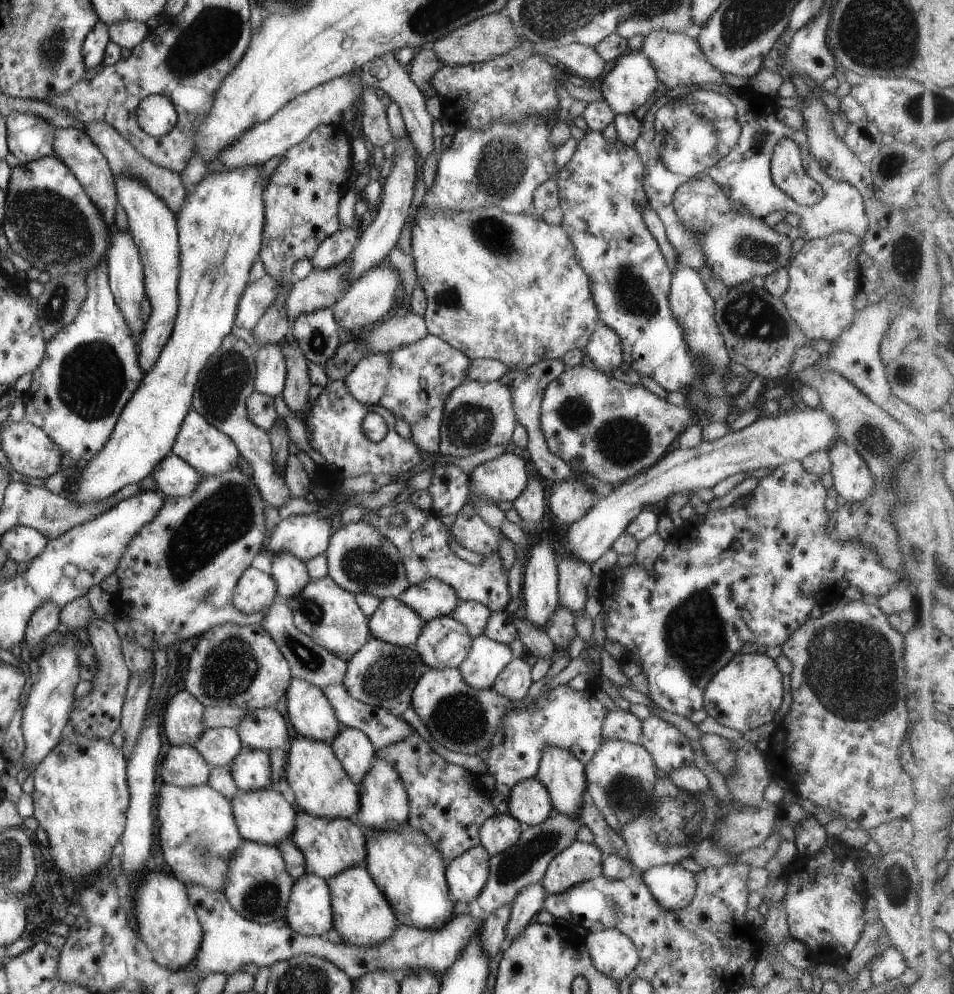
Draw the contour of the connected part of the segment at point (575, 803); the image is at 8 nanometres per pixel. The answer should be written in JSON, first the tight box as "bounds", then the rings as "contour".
{"bounds":[535,747,587,818],"contour":[[[547,747],[542,751],[535,777],[548,789],[558,813],[579,818],[587,787],[585,764],[570,751]]]}

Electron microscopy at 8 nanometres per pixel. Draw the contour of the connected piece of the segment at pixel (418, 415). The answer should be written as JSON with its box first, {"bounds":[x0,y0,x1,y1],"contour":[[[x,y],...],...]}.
{"bounds":[379,334,472,454],"contour":[[[432,334],[392,351],[390,356],[391,369],[379,403],[396,418],[408,422],[411,440],[420,451],[438,454],[444,403],[450,392],[467,380],[467,370],[472,359]]]}

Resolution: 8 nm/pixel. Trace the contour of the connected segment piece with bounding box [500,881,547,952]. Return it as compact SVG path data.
M541 881L526 885L511 902L511 913L506 924L506 938L500 942L500 950L503 952L510 947L514 938L536 919L543 908L546 891Z

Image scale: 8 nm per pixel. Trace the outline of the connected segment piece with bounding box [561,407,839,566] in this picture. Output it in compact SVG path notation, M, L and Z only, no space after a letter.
M806 407L798 412L788 410L772 417L762 414L749 426L727 432L712 442L702 441L694 448L670 450L649 469L614 486L608 496L599 498L581 519L569 526L561 548L591 566L604 552L610 550L614 541L647 504L658 504L674 494L691 495L698 488L714 488L715 484L737 472L750 473L758 468L776 468L787 462L801 461L816 450L829 450L838 440L837 424L820 407Z

